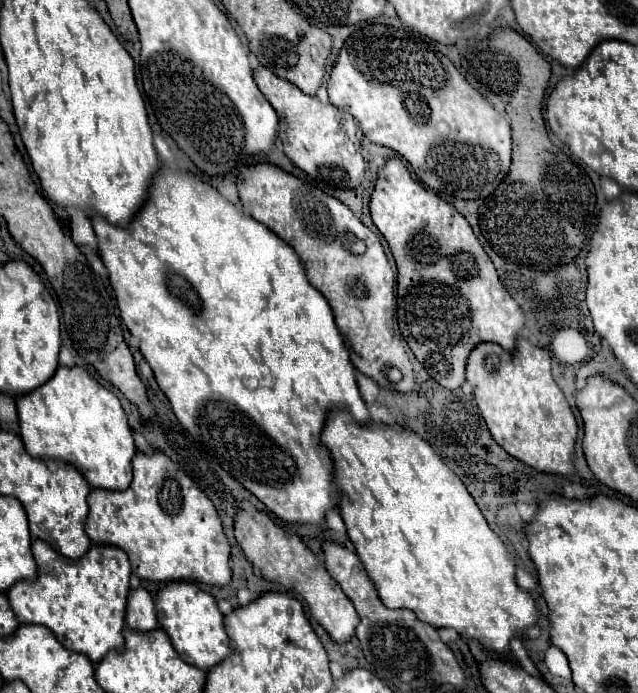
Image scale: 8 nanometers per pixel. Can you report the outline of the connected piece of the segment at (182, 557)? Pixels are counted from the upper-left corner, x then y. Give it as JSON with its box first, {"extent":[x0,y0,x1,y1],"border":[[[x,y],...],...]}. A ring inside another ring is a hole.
{"extent":[86,453,230,587],"border":[[[136,453],[132,459],[134,479],[126,491],[104,491],[92,489],[88,495],[88,521],[86,535],[94,545],[114,545],[124,549],[130,557],[130,565],[140,579],[170,583],[170,581],[194,581],[200,585],[226,587],[230,583],[230,543],[222,531],[222,523],[210,499],[196,487],[196,483],[184,475],[184,471],[170,461],[164,453],[152,457]]]}

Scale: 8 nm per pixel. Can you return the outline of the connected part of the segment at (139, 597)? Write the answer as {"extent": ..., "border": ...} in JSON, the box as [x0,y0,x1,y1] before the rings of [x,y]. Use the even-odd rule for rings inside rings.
{"extent":[126,587,158,633],"border":[[[142,587],[132,589],[128,595],[126,625],[128,625],[128,629],[140,631],[140,633],[146,633],[146,631],[152,631],[158,627],[152,595]]]}

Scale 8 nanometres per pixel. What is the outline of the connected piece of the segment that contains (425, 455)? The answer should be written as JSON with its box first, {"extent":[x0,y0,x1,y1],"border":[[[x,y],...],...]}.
{"extent":[322,411,538,655],"border":[[[334,411],[332,415],[328,415],[328,421],[326,421],[324,431],[322,431],[322,443],[330,449],[332,459],[334,459],[336,481],[338,481],[338,487],[342,491],[340,515],[342,515],[342,519],[346,523],[348,537],[354,543],[356,553],[358,553],[360,561],[364,563],[366,573],[374,581],[382,603],[388,609],[402,609],[402,607],[404,609],[410,609],[410,611],[416,613],[416,617],[420,621],[430,623],[436,629],[444,629],[444,627],[456,629],[462,637],[474,639],[480,645],[484,645],[486,649],[492,649],[492,651],[496,651],[500,655],[508,655],[510,653],[510,641],[516,639],[516,637],[524,637],[524,631],[538,621],[536,603],[534,603],[534,599],[532,599],[532,595],[528,591],[524,591],[524,589],[518,587],[518,583],[516,583],[516,561],[514,561],[514,557],[506,549],[506,543],[490,529],[488,521],[484,519],[482,511],[474,503],[474,497],[468,493],[468,489],[464,487],[464,483],[460,481],[460,477],[454,471],[450,471],[450,467],[446,467],[442,463],[442,459],[438,459],[438,455],[434,453],[434,449],[424,439],[420,439],[418,435],[414,435],[412,431],[398,431],[396,427],[376,425],[374,421],[372,421],[372,425],[362,427],[362,425],[354,423],[354,419],[348,413],[344,413],[344,411]]]}

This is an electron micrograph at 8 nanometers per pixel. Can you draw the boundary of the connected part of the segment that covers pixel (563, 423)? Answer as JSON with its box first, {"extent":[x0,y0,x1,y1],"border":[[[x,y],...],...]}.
{"extent":[466,337,578,477],"border":[[[520,337],[512,355],[496,343],[480,343],[470,353],[466,379],[474,387],[476,405],[494,441],[506,449],[510,457],[542,473],[572,477],[572,453],[578,425],[564,393],[552,379],[550,369],[550,353]]]}

